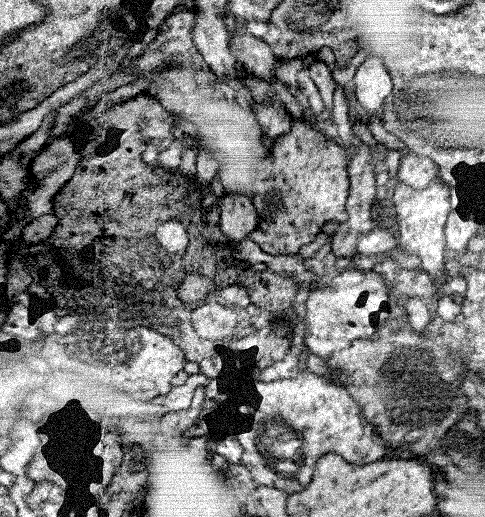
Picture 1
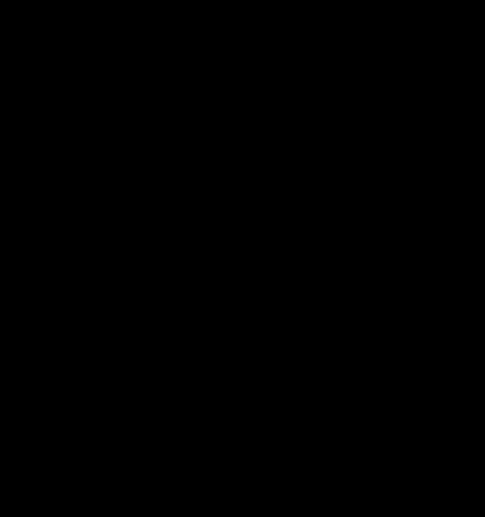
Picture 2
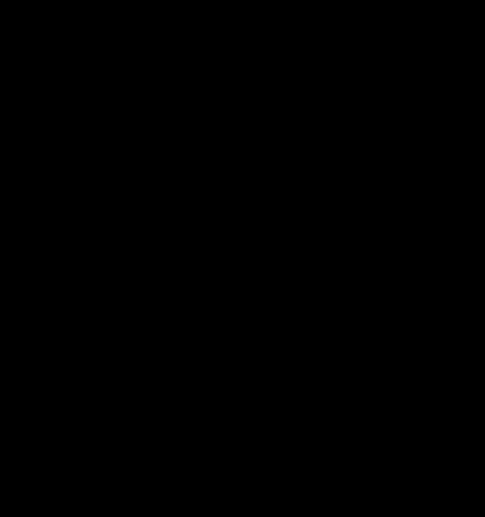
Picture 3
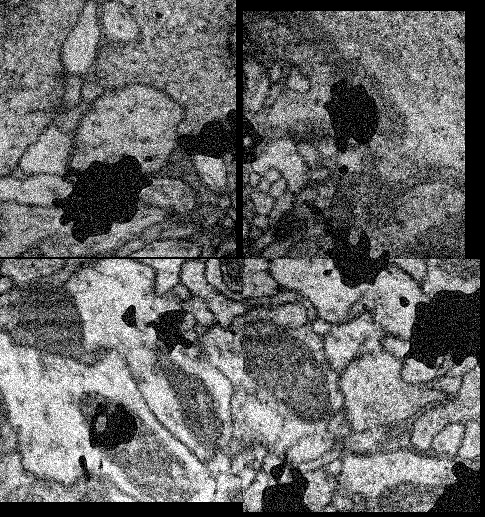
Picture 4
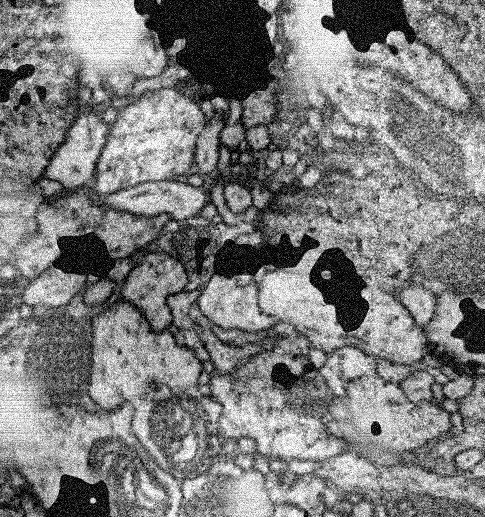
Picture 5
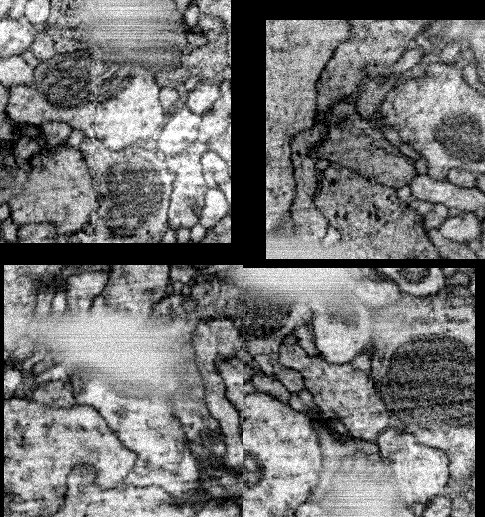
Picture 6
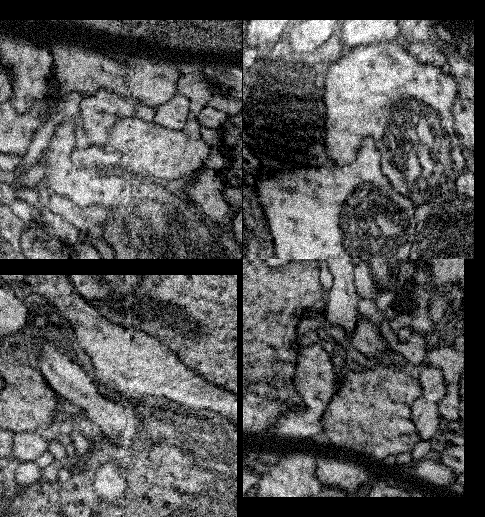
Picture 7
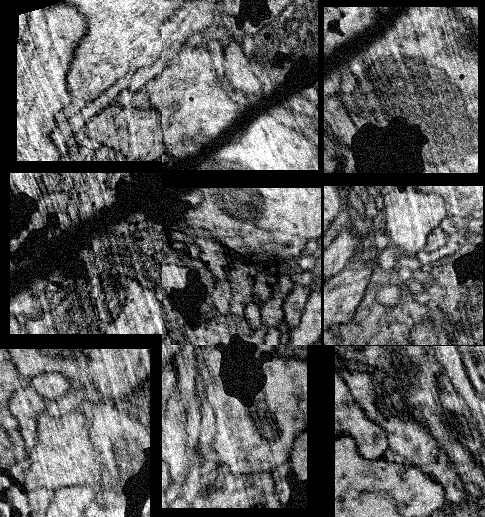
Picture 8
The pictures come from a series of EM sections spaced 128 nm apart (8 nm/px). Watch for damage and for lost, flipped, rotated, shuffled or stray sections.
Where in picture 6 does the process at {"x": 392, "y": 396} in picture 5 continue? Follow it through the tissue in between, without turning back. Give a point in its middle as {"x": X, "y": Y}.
{"x": 59, "y": 191}

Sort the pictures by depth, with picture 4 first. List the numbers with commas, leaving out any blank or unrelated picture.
4, 5, 7, 1, 8, 6

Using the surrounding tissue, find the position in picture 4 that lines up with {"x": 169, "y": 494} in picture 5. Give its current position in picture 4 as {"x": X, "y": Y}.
{"x": 198, "y": 485}

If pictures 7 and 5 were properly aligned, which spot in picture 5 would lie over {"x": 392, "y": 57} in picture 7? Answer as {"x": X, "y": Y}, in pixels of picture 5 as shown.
{"x": 162, "y": 338}

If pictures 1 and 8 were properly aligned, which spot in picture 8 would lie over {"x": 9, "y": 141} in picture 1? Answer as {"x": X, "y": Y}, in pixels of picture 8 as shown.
{"x": 54, "y": 143}

